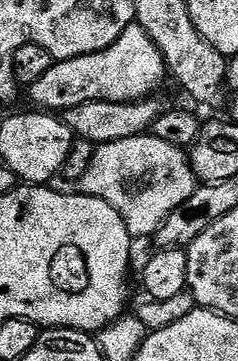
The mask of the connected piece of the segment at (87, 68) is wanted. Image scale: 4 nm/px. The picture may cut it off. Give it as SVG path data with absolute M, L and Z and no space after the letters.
M132 24L121 32L121 36L117 36L113 45L101 52L77 56L64 62L56 61L55 66L49 68L41 80L37 80L37 84L30 86L29 94L35 105L32 107L40 111L66 112L74 106L86 106L88 102L139 102L152 97L163 78L165 67L157 44L149 40L145 28Z

